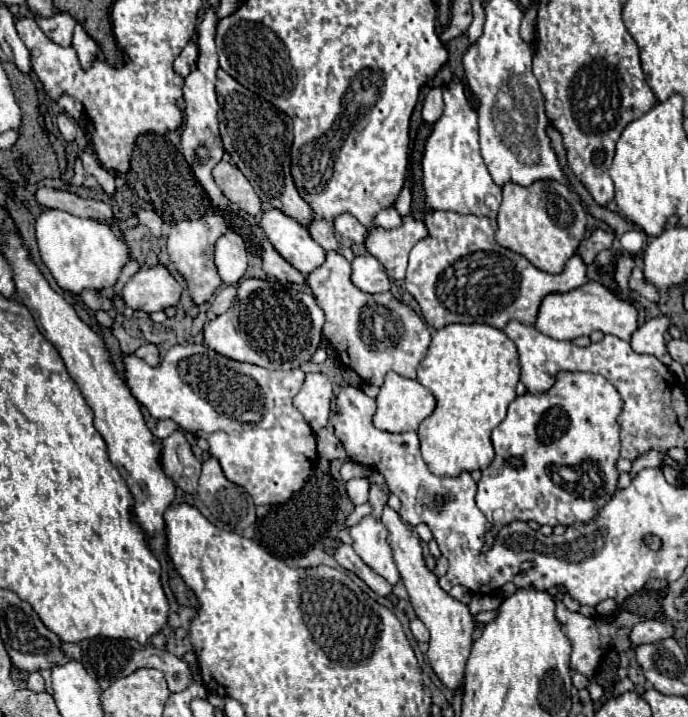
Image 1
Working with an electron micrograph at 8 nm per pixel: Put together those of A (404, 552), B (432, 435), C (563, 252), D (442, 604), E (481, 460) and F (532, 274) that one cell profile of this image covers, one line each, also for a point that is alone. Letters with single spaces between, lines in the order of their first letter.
A D
B E
C
F

